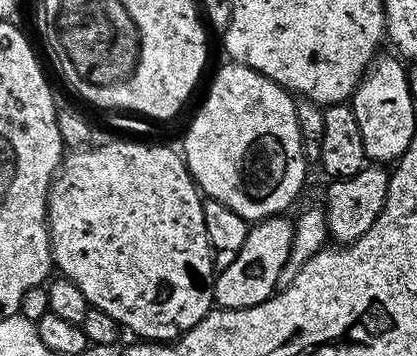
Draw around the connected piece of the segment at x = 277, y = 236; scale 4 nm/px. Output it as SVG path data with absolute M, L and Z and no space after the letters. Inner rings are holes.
M286 217L267 219L251 230L235 260L218 273L213 282L214 303L217 308L230 311L254 308L277 292L277 283L290 262L290 251L293 249L295 236L295 224L288 220Z

